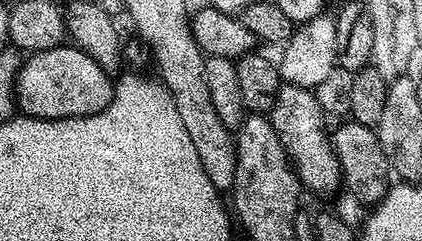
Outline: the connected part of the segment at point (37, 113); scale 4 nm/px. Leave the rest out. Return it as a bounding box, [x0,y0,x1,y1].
[16,46,113,120]

